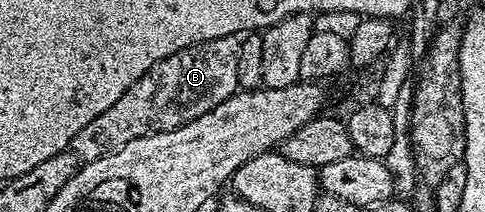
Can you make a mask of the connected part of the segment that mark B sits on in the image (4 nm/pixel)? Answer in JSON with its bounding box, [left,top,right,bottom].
[70,37,240,162]

